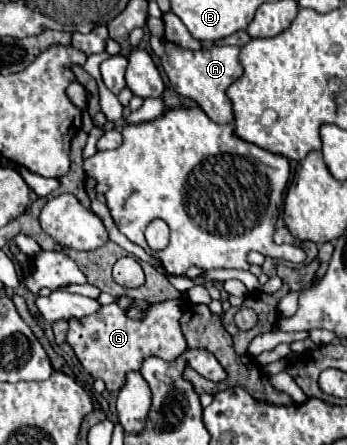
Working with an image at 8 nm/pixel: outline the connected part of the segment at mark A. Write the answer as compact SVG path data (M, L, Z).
M166 43L164 55L162 55L162 67L170 79L170 85L176 89L176 93L196 101L202 111L216 123L232 123L232 101L226 95L226 89L242 75L242 65L238 61L240 47L226 45L226 47L212 47L206 45L200 51L188 51L174 43Z

